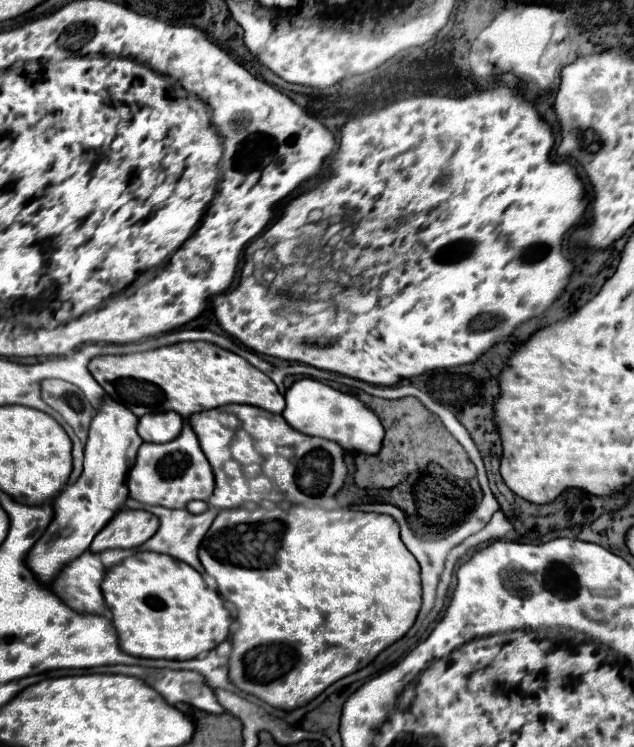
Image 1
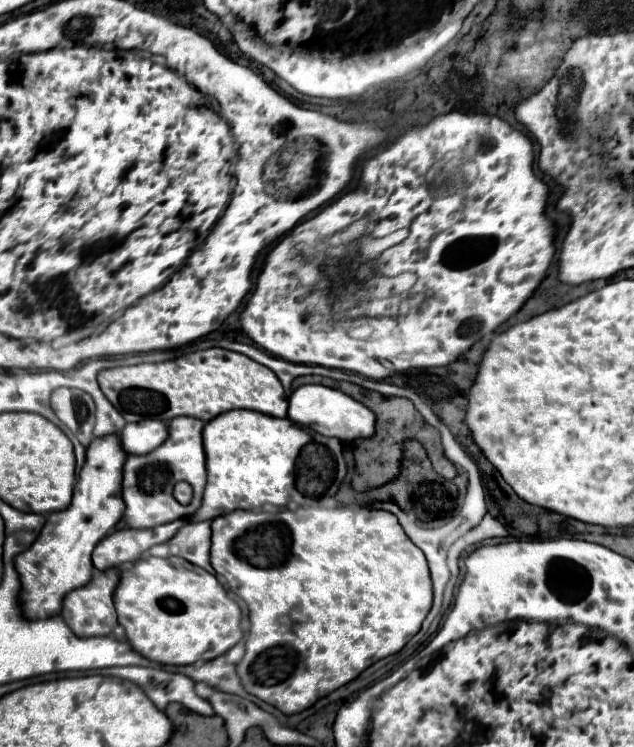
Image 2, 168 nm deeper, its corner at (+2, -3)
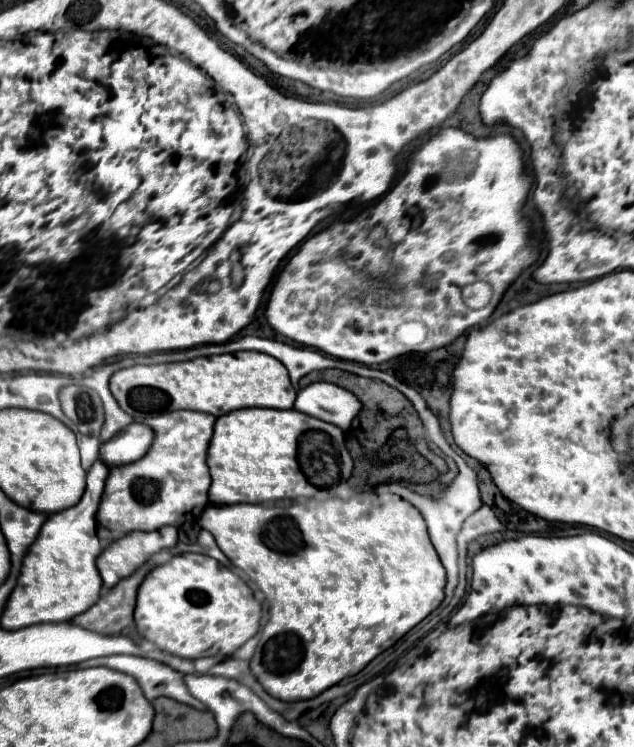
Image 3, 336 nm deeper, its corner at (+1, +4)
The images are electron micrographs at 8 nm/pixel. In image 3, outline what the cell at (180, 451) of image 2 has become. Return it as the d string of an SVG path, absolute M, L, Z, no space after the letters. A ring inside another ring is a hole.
M175 410L175 412L163 412L159 416L149 416L145 422L155 430L155 440L151 450L137 462L125 464L125 466L113 466L105 484L105 492L99 504L99 524L109 528L115 536L123 536L127 532L143 530L151 532L161 526L181 526L183 520L187 521L185 514L193 514L191 518L197 520L197 516L207 506L207 490L211 484L209 468L207 468L207 448L213 436L213 424L215 418L207 412L195 412L195 410Z

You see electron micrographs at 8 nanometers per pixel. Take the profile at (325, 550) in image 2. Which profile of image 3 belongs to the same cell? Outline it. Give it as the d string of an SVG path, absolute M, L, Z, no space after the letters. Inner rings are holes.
M369 492L349 500L309 498L287 508L207 506L199 524L215 536L217 546L231 560L230 569L251 588L261 602L261 612L269 614L249 666L259 684L283 702L313 698L343 678L355 676L443 600L445 568L429 542L427 526L417 508L391 492Z

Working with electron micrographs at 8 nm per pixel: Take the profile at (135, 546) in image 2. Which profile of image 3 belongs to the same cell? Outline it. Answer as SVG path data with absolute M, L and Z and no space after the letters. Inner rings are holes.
M163 526L155 532L129 532L111 542L97 558L99 574L107 588L135 572L151 554L161 548L171 548L177 542L177 528Z

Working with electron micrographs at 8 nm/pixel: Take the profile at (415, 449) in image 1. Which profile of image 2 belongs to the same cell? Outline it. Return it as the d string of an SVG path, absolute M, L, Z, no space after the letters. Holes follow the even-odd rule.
M300 377L300 379L294 381L294 389L300 387L300 385L306 385L306 383L322 383L322 385L330 385L334 389L342 389L346 395L358 399L360 403L364 403L368 409L372 409L376 413L376 433L374 433L374 437L364 439L364 443L362 441L354 441L352 443L354 459L356 459L356 471L354 471L354 477L352 477L352 487L356 491L368 491L368 489L386 485L394 477L398 477L398 461L402 457L402 443L406 439L416 439L416 441L420 441L424 445L424 449L428 453L428 459L432 461L432 467L442 477L446 477L446 479L454 479L456 477L454 465L442 453L438 431L422 419L422 415L416 411L416 407L410 403L410 399L382 397L380 393L362 389L360 385L348 383L348 381L332 381L330 377ZM432 445L434 445L434 449L432 449Z

